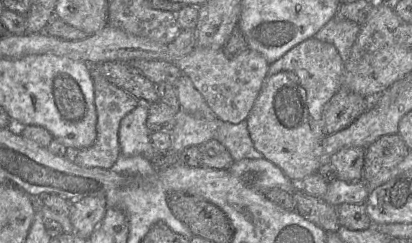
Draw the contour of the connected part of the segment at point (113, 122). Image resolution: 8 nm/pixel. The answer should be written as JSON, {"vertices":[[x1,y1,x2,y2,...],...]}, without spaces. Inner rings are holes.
{"vertices":[[92,67,91,78,94,84,94,103,97,114,96,140,93,145,88,148,76,149,66,147,64,157,78,166,111,170,120,155,118,137,120,122,129,112,139,105,139,102,128,92,111,84]]}

